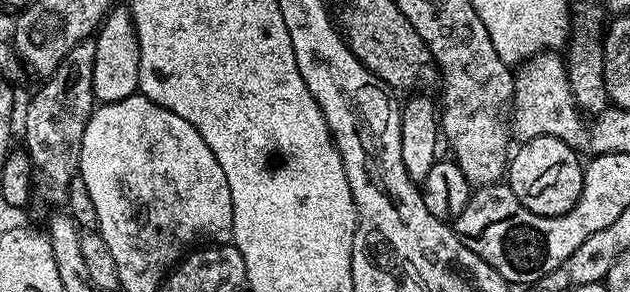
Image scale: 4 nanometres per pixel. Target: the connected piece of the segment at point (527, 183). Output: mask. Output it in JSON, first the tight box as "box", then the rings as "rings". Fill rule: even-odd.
{"box":[507,136,585,216],"rings":[[[555,136],[530,138],[518,145],[510,157],[507,167],[507,184],[519,196],[519,200],[531,212],[543,216],[559,216],[567,213],[579,200],[585,171],[580,162],[578,151]]]}

